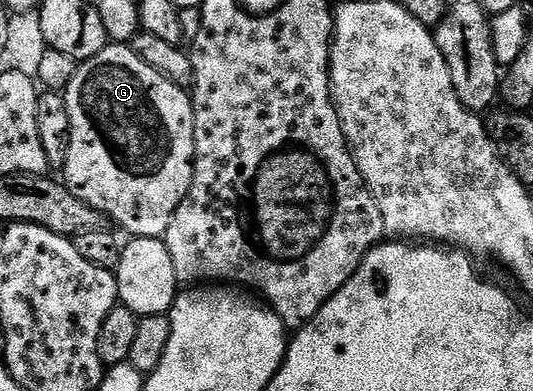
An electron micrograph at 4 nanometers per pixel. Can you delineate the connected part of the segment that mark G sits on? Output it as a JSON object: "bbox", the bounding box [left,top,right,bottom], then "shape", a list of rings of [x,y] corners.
{"bbox":[63,44,195,238],"shape":[[[110,44],[99,56],[78,65],[71,84],[63,92],[67,116],[71,116],[71,136],[64,185],[83,204],[95,208],[114,227],[122,226],[134,238],[161,238],[175,216],[175,208],[187,196],[193,179],[195,128],[193,100],[182,87],[167,80],[151,64],[135,56],[132,45]]]}

